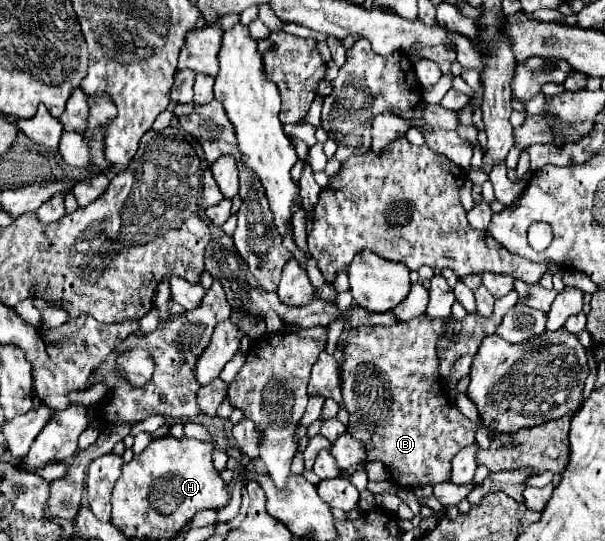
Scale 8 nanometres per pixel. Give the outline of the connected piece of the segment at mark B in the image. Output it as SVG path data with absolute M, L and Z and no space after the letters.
M426 314L418 316L410 322L396 322L392 326L358 326L352 328L348 340L342 348L342 396L344 408L350 414L348 432L354 440L364 442L366 448L366 464L382 462L390 472L392 482L398 482L400 488L414 488L420 484L438 484L450 480L450 462L452 458L466 446L476 442L476 424L470 422L458 406L450 400L446 384L440 380L438 372L438 340L446 334L446 324L454 320L448 316L446 320L434 318L430 320Z

